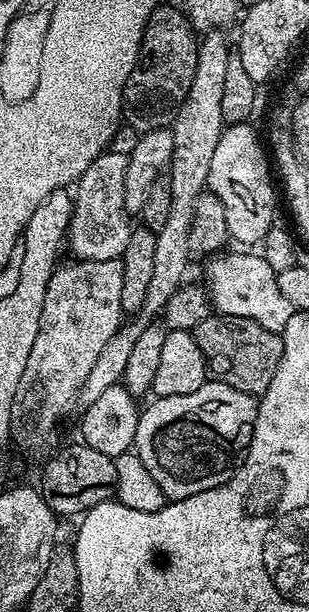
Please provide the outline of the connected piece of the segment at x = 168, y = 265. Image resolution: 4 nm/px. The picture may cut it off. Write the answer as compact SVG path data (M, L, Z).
M216 33L199 42L198 67L194 71L194 83L190 83L190 91L186 91L186 99L172 120L171 130L174 135L174 155L170 166L171 204L166 223L156 231L156 248L154 250L154 272L150 278L150 287L144 305L131 319L121 324L120 330L106 343L102 355L98 355L98 363L94 363L94 371L86 379L80 389L75 404L83 407L94 403L102 391L114 387L123 378L126 361L133 350L135 340L144 328L153 324L154 319L161 316L162 310L181 285L185 284L184 272L188 269L190 254L190 227L194 219L194 203L198 203L198 195L205 192L210 175L210 163L214 160L214 147L218 147L218 139L223 135L226 122L222 119L222 83L226 83L226 63L230 46L224 37Z

